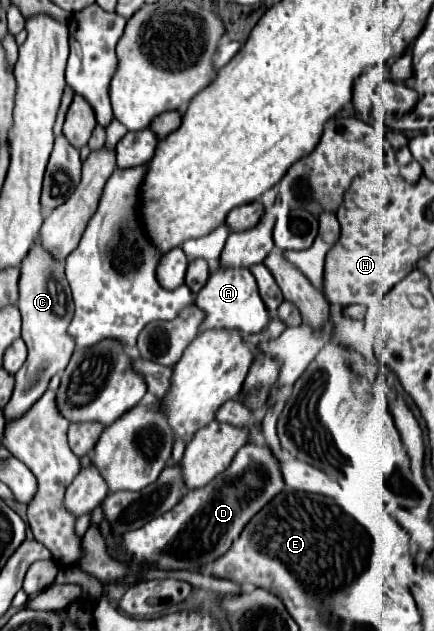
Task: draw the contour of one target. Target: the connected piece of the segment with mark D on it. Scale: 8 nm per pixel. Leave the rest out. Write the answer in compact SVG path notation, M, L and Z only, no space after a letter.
M246 443L238 455L232 459L230 467L226 471L222 471L216 479L212 479L212 483L208 483L206 487L200 487L196 491L188 491L182 501L168 511L166 515L160 515L152 521L148 521L144 527L136 529L136 531L128 531L124 535L122 541L122 549L126 549L128 553L132 553L138 561L144 563L152 563L158 569L188 569L188 571L198 571L202 565L214 561L216 557L224 555L234 537L240 535L240 531L244 529L244 525L274 497L282 491L284 487L284 479L280 479L280 461L274 457L274 453L268 449L268 445L262 443Z

